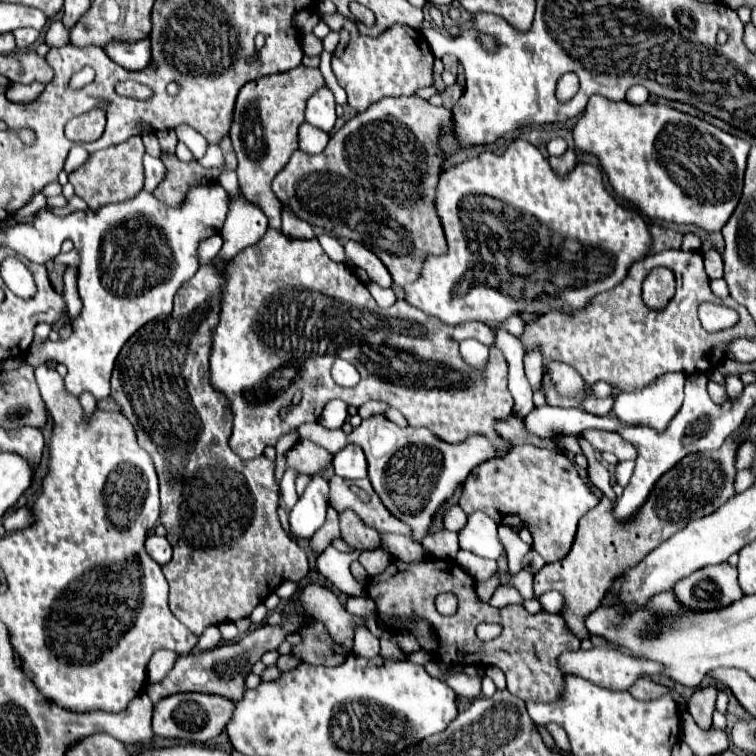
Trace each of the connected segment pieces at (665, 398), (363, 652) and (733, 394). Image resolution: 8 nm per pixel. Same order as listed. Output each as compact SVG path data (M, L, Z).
M668 372L660 378L656 378L652 384L648 384L648 388L634 390L634 392L620 392L620 396L616 396L616 400L614 400L612 412L622 422L644 424L648 428L664 432L664 428L674 418L674 414L680 410L680 404L684 400L684 382L686 382L684 372Z
M356 628L354 652L364 658L374 658L380 652L380 640L368 632L368 628Z
M726 376L726 390L732 402L736 402L744 390L744 384L740 382L740 376Z

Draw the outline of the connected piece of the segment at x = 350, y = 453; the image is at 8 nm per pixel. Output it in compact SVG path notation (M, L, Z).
M348 444L344 450L340 450L332 458L332 466L338 476L348 480L358 480L366 476L366 458L362 448L356 444Z

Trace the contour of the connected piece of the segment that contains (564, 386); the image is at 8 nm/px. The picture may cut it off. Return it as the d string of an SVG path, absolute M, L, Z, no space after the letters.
M554 362L550 370L552 370L550 376L552 376L552 380L556 384L556 390L560 394L564 394L564 396L572 396L574 394L576 396L576 392L580 394L580 390L586 388L584 380L578 378L578 374L572 370L572 366L562 364L562 362Z

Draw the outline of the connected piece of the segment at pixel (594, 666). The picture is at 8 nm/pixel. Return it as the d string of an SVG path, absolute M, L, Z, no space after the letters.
M600 646L600 648L590 648L590 650L576 650L576 652L564 652L558 658L558 666L560 672L566 674L578 674L584 676L588 680L598 682L600 686L608 686L608 688L630 688L638 676L648 674L648 676L662 676L664 674L664 666L650 662L650 660L638 660L638 658L630 658L626 654L622 654L620 650L608 648L608 646Z

